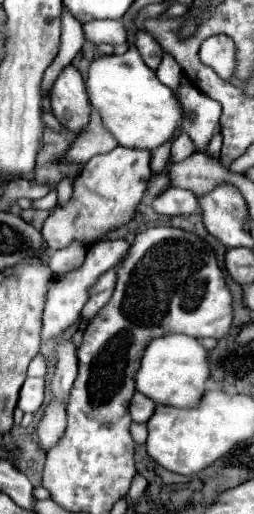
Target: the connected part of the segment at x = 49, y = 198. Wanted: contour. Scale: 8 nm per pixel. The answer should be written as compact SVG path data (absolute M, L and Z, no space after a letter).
M51 190L45 197L33 201L35 209L53 211L56 207L56 190Z

